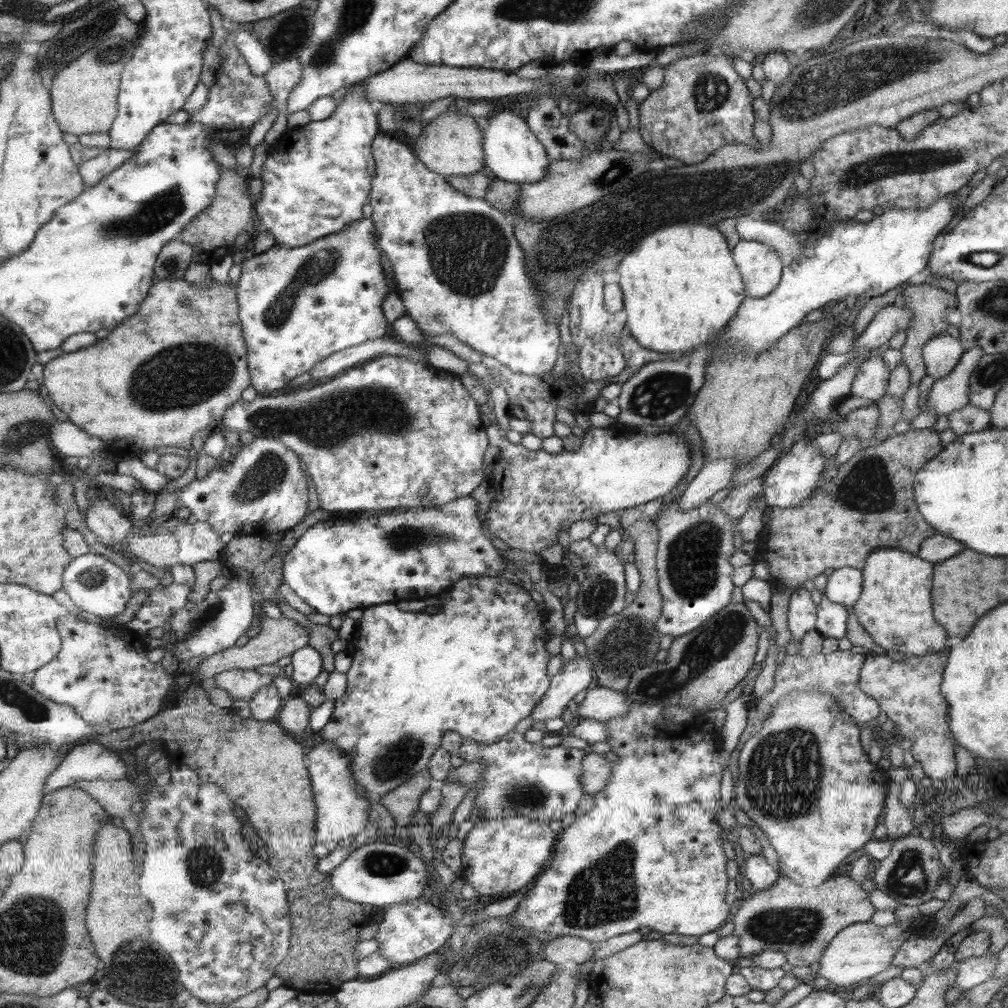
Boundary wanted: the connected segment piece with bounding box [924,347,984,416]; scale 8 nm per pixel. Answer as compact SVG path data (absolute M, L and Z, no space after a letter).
M978 347L967 349L947 376L934 380L924 401L931 414L947 416L969 404L969 375L983 354Z

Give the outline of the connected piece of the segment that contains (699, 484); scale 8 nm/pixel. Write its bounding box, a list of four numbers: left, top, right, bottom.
[679,458,737,512]

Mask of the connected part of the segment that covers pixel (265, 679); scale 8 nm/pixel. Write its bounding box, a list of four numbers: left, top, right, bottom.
[213,670,274,701]

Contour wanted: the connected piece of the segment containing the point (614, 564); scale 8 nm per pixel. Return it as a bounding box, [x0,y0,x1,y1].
[568,538,625,620]

